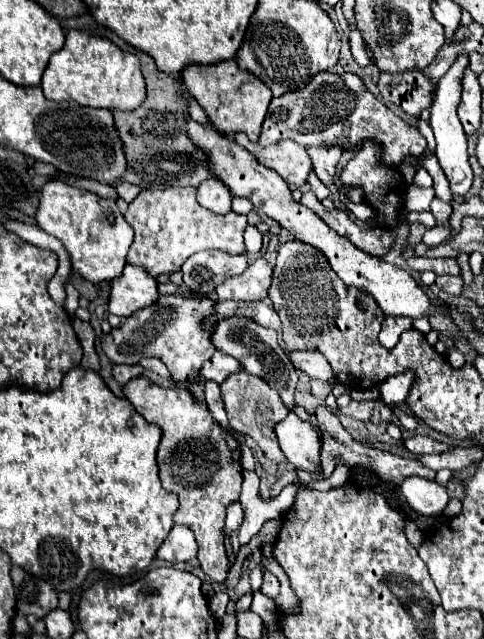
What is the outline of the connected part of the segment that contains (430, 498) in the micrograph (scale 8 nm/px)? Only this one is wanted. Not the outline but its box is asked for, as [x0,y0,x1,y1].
[403,476,447,516]

